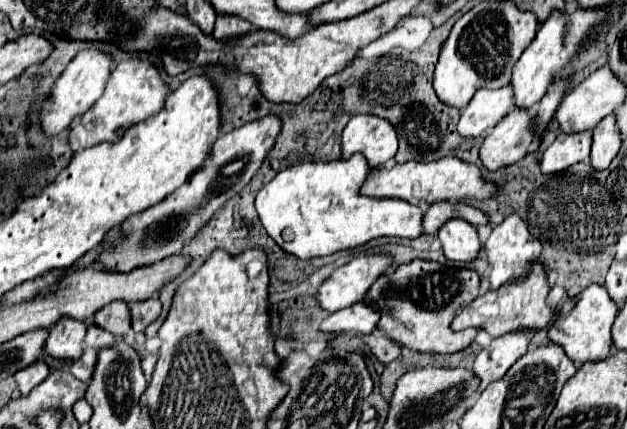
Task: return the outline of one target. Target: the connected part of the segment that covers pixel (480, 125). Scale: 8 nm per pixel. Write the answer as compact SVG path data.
M511 85L503 89L479 89L467 107L461 109L457 131L461 137L481 137L513 109Z

